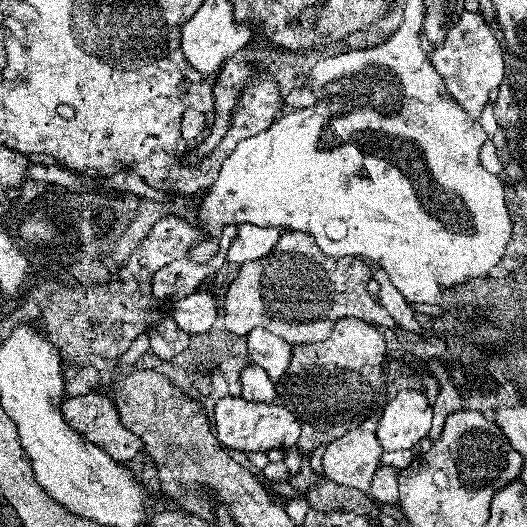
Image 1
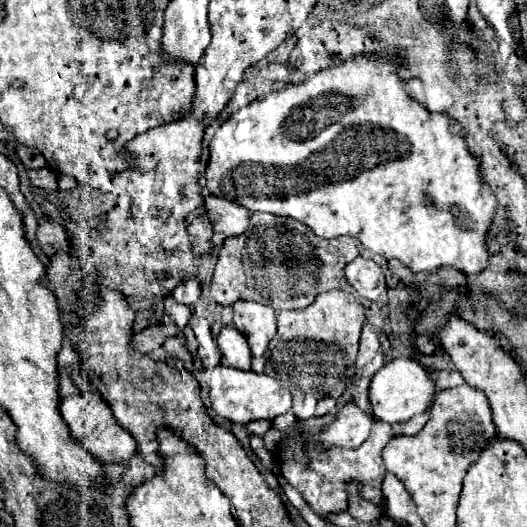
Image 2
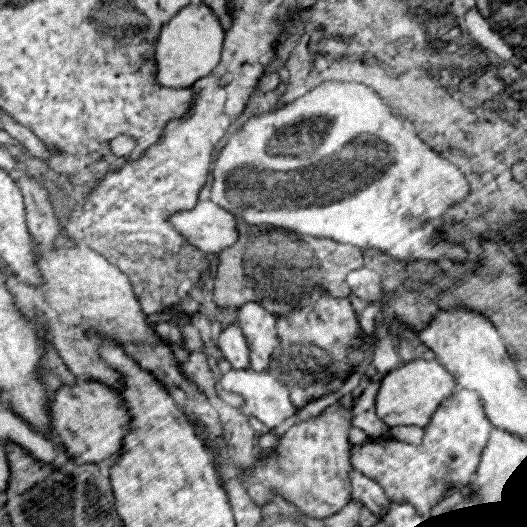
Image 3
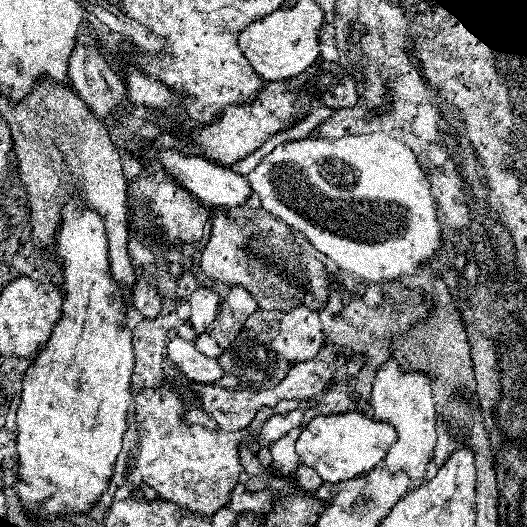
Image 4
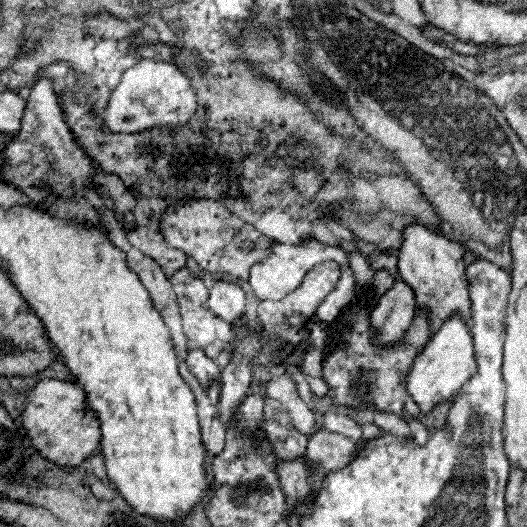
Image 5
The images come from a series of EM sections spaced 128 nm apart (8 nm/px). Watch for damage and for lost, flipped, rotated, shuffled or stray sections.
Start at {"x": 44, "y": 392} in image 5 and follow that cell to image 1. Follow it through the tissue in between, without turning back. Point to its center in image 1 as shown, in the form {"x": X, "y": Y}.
{"x": 95, "y": 417}

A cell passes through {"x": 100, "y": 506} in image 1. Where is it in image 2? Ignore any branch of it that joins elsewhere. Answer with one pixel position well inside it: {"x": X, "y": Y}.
{"x": 10, "y": 328}

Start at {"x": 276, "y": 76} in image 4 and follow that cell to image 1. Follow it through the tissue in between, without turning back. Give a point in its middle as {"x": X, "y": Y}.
{"x": 212, "y": 35}

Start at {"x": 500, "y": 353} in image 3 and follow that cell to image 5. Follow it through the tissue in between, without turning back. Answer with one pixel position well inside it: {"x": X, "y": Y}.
{"x": 434, "y": 267}

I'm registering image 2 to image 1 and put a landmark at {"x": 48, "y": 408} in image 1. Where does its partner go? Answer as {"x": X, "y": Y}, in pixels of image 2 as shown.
{"x": 46, "y": 407}

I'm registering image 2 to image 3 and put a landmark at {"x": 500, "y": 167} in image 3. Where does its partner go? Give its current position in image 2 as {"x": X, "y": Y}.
{"x": 495, "y": 156}

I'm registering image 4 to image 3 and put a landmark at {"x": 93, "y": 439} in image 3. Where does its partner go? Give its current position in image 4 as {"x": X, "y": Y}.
{"x": 31, "y": 339}

